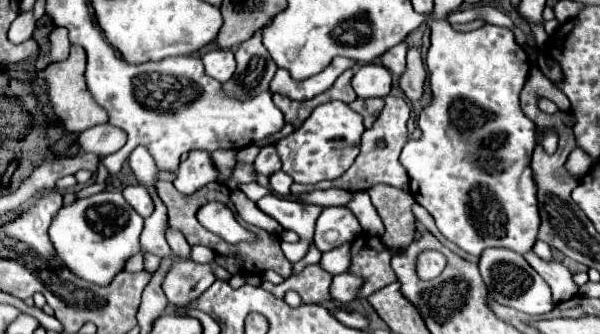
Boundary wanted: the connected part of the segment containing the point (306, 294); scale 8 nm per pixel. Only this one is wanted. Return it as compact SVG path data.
M315 263L315 265L307 265L299 275L291 275L279 285L263 281L261 287L271 291L275 297L283 297L285 291L295 289L301 295L303 303L325 303L325 301L331 301L331 295L329 295L331 281L333 281L333 275L327 273L319 263Z

